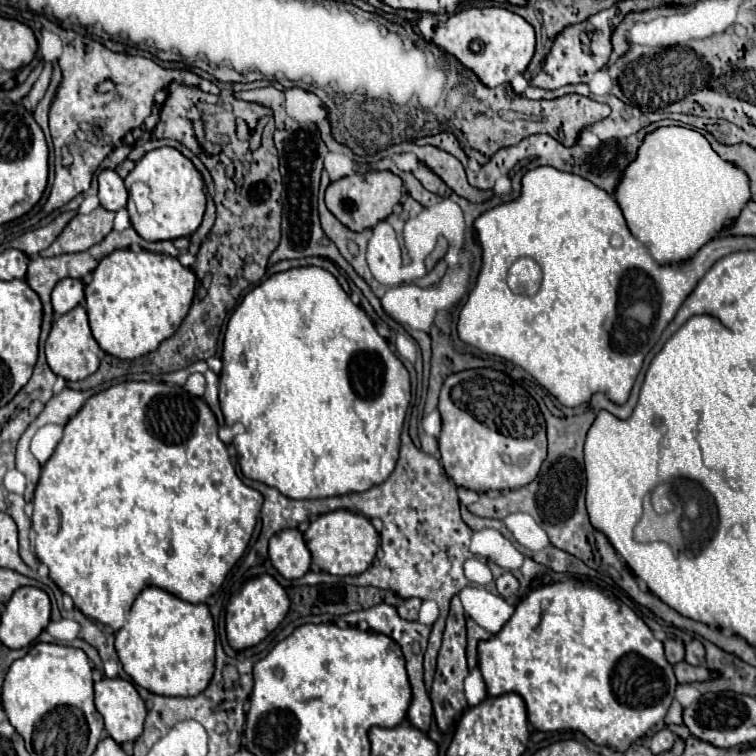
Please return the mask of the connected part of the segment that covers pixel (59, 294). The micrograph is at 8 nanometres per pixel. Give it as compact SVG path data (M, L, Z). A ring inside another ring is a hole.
M65 278L61 282L57 282L57 286L51 292L51 304L53 304L53 312L55 314L65 314L71 308L75 308L77 304L83 302L83 282L81 280L73 280L73 278Z

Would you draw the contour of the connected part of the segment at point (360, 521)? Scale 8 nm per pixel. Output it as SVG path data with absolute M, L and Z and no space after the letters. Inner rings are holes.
M335 510L311 522L311 526L305 532L305 544L311 552L313 562L321 570L335 576L359 576L371 566L377 554L379 534L365 516L353 514L349 510Z

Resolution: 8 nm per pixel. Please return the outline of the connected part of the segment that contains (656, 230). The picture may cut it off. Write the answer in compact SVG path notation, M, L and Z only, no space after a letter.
M667 126L645 136L645 142L637 152L637 160L629 164L621 186L615 190L615 198L625 214L629 230L633 236L641 238L641 242L649 244L653 258L659 262L681 262L691 258L705 242L713 240L717 236L717 226L721 226L725 218L733 218L733 214L737 214L737 210L749 202L749 180L745 174L741 174L741 170L721 160L705 136L697 130Z

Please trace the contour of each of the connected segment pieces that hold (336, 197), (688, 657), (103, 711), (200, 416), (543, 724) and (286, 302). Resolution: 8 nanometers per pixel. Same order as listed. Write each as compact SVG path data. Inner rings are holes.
M385 170L385 172L367 172L367 174L351 174L345 178L339 178L329 184L325 190L325 204L329 212L349 230L361 232L367 228L373 228L377 222L385 220L393 206L399 202L403 192L403 182L397 174Z
M691 640L687 646L685 646L685 662L689 662L691 666L699 666L701 660L705 658L705 648L699 640Z
M103 678L95 682L95 708L105 720L107 734L117 744L141 736L147 708L129 680Z
M121 382L95 394L93 398L89 398L89 402L85 402L85 406L77 412L77 416L73 416L65 424L61 442L57 444L53 456L45 462L33 498L35 554L39 562L43 562L49 568L49 578L61 588L61 592L73 598L75 606L85 616L117 632L125 624L133 600L147 586L163 588L179 596L181 600L195 604L205 602L211 594L215 594L221 588L227 572L237 564L237 560L247 550L247 544L257 524L257 516L261 512L261 504L263 496L237 478L235 468L227 454L227 446L217 436L217 418L205 404L205 400L189 396L187 390L179 386L169 388L163 382Z
M543 586L533 590L529 596L525 596L517 606L515 606L515 614L511 616L511 620L497 632L493 634L489 640L481 640L479 642L479 670L483 674L485 686L487 686L487 694L489 696L501 696L505 692L515 692L519 694L525 704L527 704L528 721L533 727L541 732L557 732L557 730L577 730L583 732L589 740L593 740L595 744L603 744L609 748L615 748L617 752L625 752L635 740L639 740L641 736L645 736L645 732L655 726L657 722L661 722L673 702L675 696L675 674L673 674L673 666L665 660L663 654L663 644L653 636L653 632L649 630L649 626L627 606L607 598L603 592L589 588L589 586Z
M291 268L279 274L273 274L267 278L263 284L255 286L243 302L237 306L237 310L231 314L227 330L225 330L225 340L223 340L223 370L221 370L221 382L219 382L219 402L221 410L225 416L227 426L241 424L243 432L235 434L233 446L239 452L239 464L241 470L247 478L259 480L267 486L277 488L281 494L287 498L329 498L329 496L343 496L343 494L353 494L353 492L365 492L377 484L383 484L389 474L393 472L397 464L397 454L399 454L399 434L403 428L405 412L411 400L411 386L409 386L409 372L401 364L401 360L389 350L389 344L385 338L381 338L369 320L369 316L351 302L347 292L339 286L335 276L331 276L323 268ZM359 352L373 352L375 354L375 378L363 378L359 388L353 386L351 376L349 376L349 358L359 354Z

